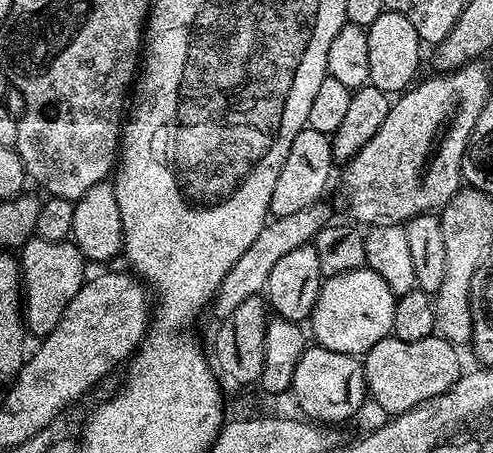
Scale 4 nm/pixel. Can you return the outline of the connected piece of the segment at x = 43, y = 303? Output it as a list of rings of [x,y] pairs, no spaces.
[[[32,237],[21,250],[22,292],[25,294],[25,324],[26,328],[36,333],[36,338],[42,339],[57,327],[65,307],[77,295],[83,286],[85,258],[83,252],[70,240],[50,241],[40,237]]]

